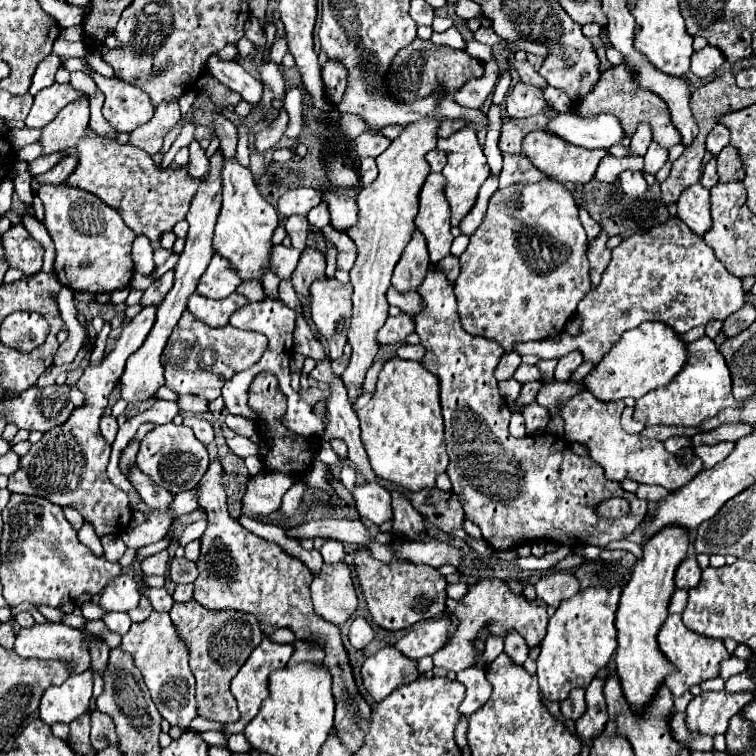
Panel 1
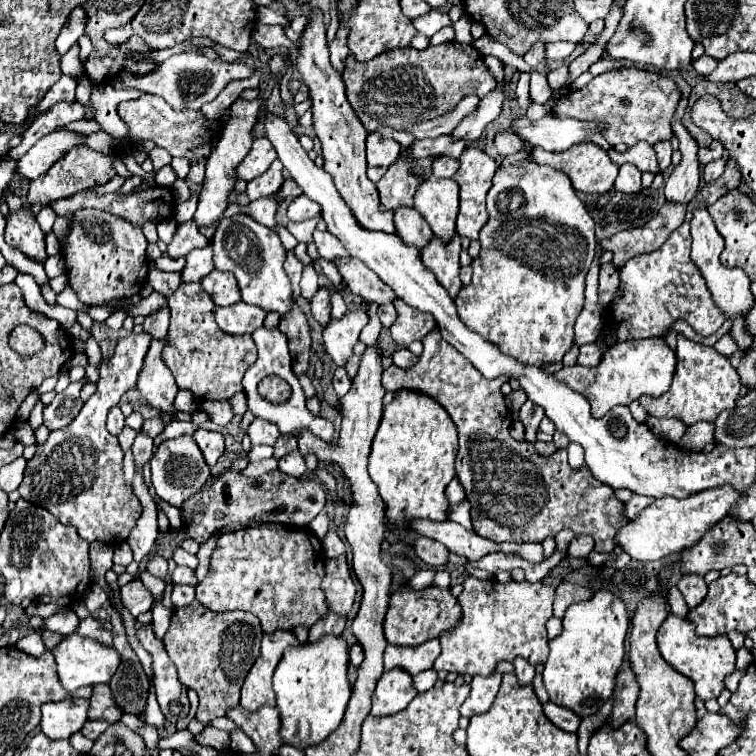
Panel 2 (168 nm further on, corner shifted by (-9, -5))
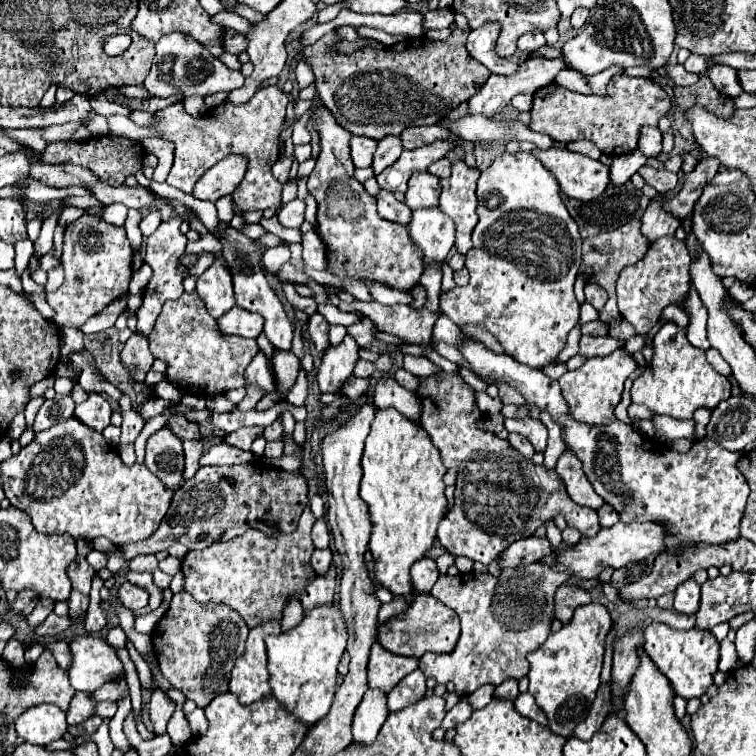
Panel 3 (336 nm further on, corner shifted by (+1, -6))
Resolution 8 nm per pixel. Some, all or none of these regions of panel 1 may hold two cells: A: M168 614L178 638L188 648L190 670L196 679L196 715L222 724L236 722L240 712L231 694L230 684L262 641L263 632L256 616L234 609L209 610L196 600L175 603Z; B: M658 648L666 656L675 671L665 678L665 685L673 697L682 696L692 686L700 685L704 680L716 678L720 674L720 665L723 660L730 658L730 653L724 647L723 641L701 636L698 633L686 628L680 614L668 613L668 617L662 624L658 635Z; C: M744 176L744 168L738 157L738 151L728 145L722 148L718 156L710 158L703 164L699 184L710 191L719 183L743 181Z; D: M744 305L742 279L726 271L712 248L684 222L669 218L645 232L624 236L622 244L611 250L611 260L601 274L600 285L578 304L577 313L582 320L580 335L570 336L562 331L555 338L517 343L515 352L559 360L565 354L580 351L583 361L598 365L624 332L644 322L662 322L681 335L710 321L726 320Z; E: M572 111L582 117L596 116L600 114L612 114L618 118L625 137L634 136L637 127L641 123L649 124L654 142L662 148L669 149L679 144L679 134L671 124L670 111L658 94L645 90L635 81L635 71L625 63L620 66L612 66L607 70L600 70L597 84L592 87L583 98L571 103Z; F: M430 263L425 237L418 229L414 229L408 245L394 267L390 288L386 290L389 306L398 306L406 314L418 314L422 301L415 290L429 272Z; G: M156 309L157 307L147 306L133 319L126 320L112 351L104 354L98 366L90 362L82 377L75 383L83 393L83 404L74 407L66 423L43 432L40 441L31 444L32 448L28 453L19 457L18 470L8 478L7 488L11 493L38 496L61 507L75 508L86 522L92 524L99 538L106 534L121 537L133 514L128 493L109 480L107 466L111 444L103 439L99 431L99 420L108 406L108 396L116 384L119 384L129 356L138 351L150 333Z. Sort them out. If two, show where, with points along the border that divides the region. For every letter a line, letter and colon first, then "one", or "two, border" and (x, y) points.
A: one
B: one
C: two, border (715, 156), (716, 170), (718, 183)
D: one
E: one
F: two, border (390, 285), (393, 285), (400, 291), (414, 291)
G: one

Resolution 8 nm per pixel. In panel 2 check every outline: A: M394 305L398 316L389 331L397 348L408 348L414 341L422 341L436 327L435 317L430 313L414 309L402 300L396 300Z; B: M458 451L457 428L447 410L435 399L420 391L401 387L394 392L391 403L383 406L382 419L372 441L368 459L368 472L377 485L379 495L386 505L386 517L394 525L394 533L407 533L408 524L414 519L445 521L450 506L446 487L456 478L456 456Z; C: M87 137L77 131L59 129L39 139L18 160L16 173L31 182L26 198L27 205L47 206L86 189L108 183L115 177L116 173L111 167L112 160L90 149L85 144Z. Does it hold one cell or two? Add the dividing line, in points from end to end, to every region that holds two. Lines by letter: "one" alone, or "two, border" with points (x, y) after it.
A: one
B: one
C: two, border (84, 144), (75, 145), (44, 173), (30, 181)

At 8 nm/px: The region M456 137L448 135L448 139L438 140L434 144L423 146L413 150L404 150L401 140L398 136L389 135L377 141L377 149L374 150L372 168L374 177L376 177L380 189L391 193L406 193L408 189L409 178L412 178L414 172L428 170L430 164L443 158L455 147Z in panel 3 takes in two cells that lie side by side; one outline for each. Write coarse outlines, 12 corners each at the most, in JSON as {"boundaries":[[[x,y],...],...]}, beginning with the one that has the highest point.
{"boundaries":[[[398,136],[378,140],[370,166],[374,177],[403,151]],[[456,137],[404,150],[376,176],[380,189],[406,193],[414,172],[428,170],[455,147]]]}

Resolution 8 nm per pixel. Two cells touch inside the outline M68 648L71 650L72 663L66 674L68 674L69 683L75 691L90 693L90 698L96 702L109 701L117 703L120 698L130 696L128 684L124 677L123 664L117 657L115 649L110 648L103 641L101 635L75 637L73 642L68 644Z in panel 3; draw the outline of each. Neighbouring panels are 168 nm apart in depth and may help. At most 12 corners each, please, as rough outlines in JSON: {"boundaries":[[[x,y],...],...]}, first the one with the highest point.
{"boundaries":[[[101,635],[75,637],[66,674],[92,693],[125,670]],[[125,679],[107,682],[90,693],[96,702],[117,703],[130,696]]]}

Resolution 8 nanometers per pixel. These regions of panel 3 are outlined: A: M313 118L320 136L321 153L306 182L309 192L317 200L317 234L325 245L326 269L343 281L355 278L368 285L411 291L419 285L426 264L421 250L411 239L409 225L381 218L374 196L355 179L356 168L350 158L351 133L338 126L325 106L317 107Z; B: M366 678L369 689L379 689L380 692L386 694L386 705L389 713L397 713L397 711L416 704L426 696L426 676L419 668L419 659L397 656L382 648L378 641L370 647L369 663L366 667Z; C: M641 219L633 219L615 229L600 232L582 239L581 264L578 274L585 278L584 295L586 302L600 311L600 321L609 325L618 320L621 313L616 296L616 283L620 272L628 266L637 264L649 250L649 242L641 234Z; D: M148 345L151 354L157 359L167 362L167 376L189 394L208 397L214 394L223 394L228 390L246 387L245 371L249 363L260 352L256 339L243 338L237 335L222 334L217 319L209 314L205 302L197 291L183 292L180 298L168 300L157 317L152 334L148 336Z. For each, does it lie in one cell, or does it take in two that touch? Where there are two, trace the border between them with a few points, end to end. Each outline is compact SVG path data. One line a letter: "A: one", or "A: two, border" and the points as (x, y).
A: one
B: two, border (418, 667), (407, 673), (386, 694)
C: two, border (588, 283), (591, 281), (599, 285), (607, 295), (601, 310)
D: one

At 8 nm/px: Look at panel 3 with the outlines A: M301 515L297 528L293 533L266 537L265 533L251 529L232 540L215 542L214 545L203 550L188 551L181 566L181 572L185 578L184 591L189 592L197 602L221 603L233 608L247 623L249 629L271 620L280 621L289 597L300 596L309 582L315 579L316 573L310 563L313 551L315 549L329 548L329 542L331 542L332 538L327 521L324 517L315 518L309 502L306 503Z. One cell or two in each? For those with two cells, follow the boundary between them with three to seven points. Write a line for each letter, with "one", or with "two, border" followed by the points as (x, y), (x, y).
A: two, border (315, 518), (311, 528), (311, 541), (316, 548)

